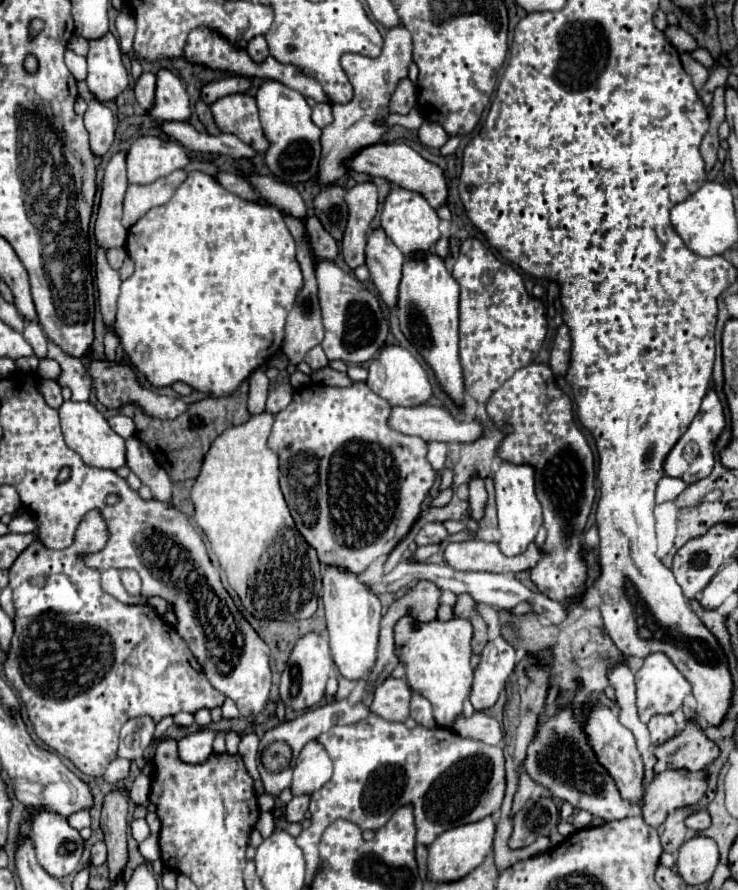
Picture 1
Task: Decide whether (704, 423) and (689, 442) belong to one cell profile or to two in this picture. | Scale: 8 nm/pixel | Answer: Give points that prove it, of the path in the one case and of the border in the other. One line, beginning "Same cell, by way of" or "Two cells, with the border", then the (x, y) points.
Same cell, by way of (688, 441)

